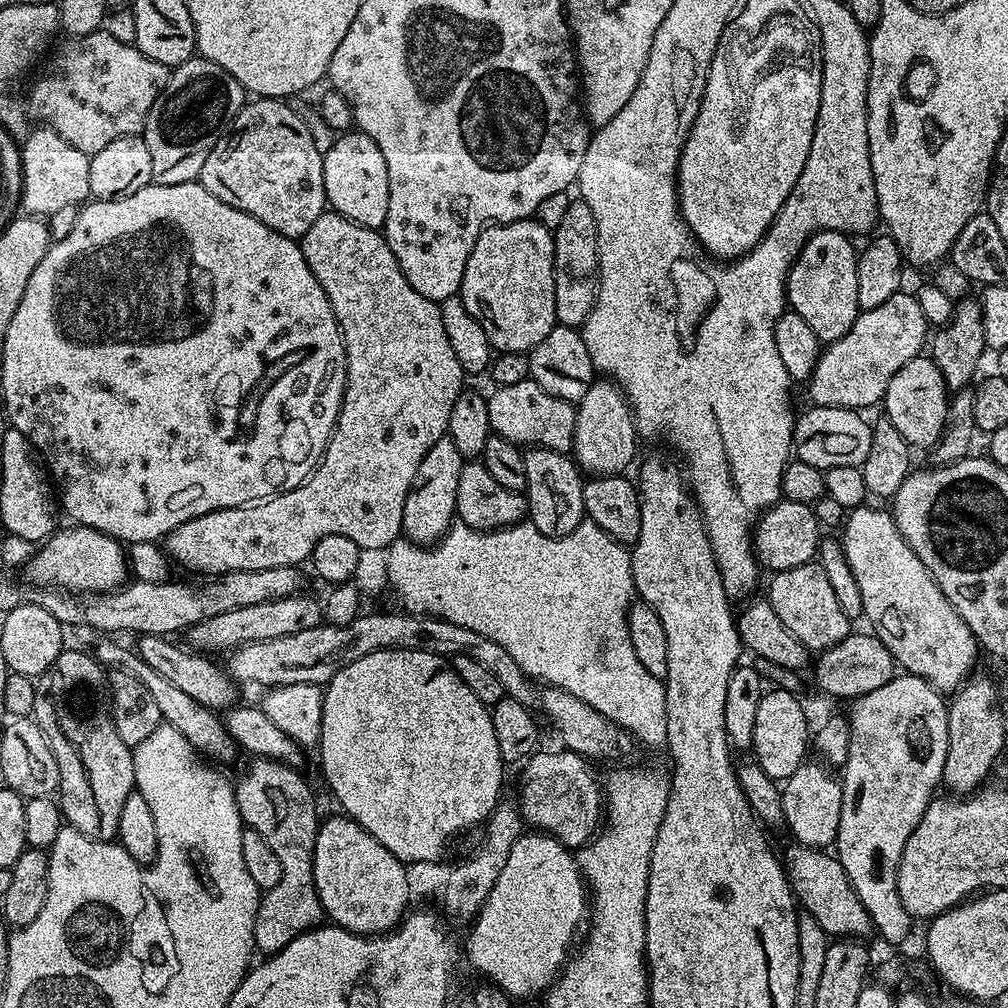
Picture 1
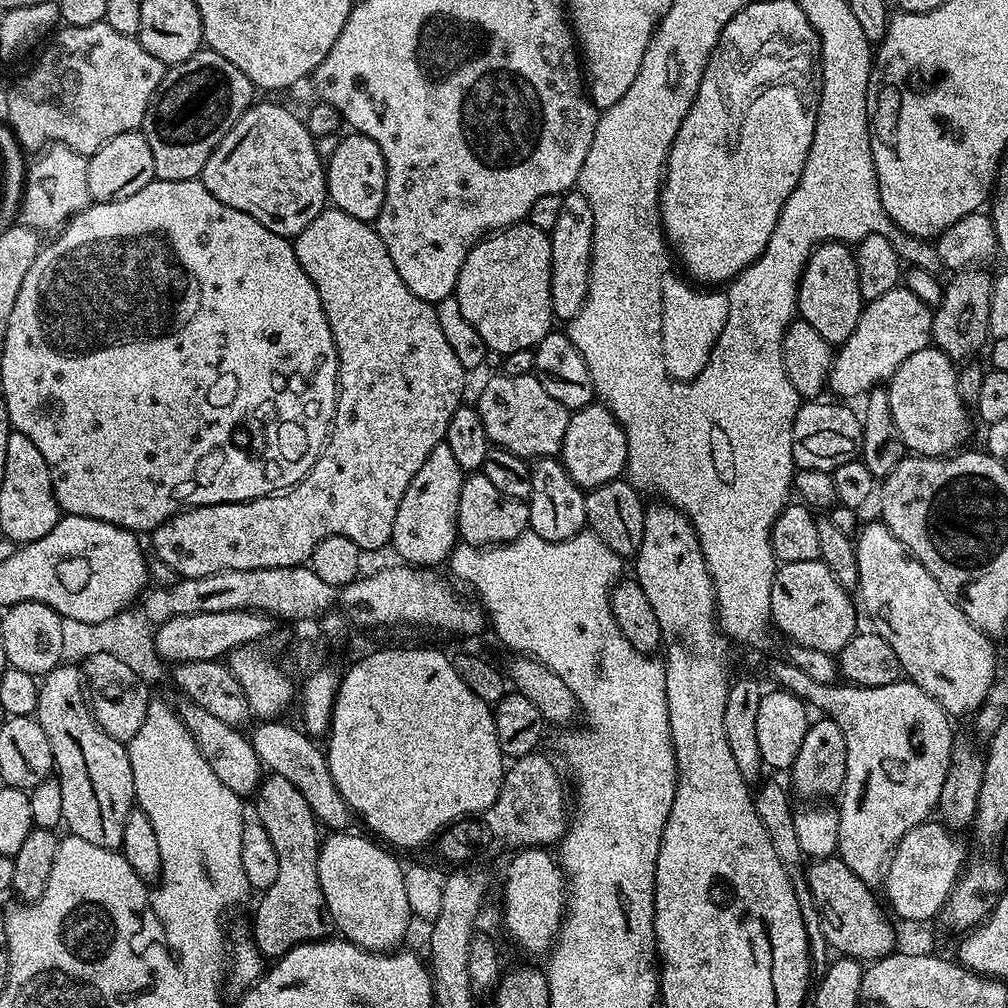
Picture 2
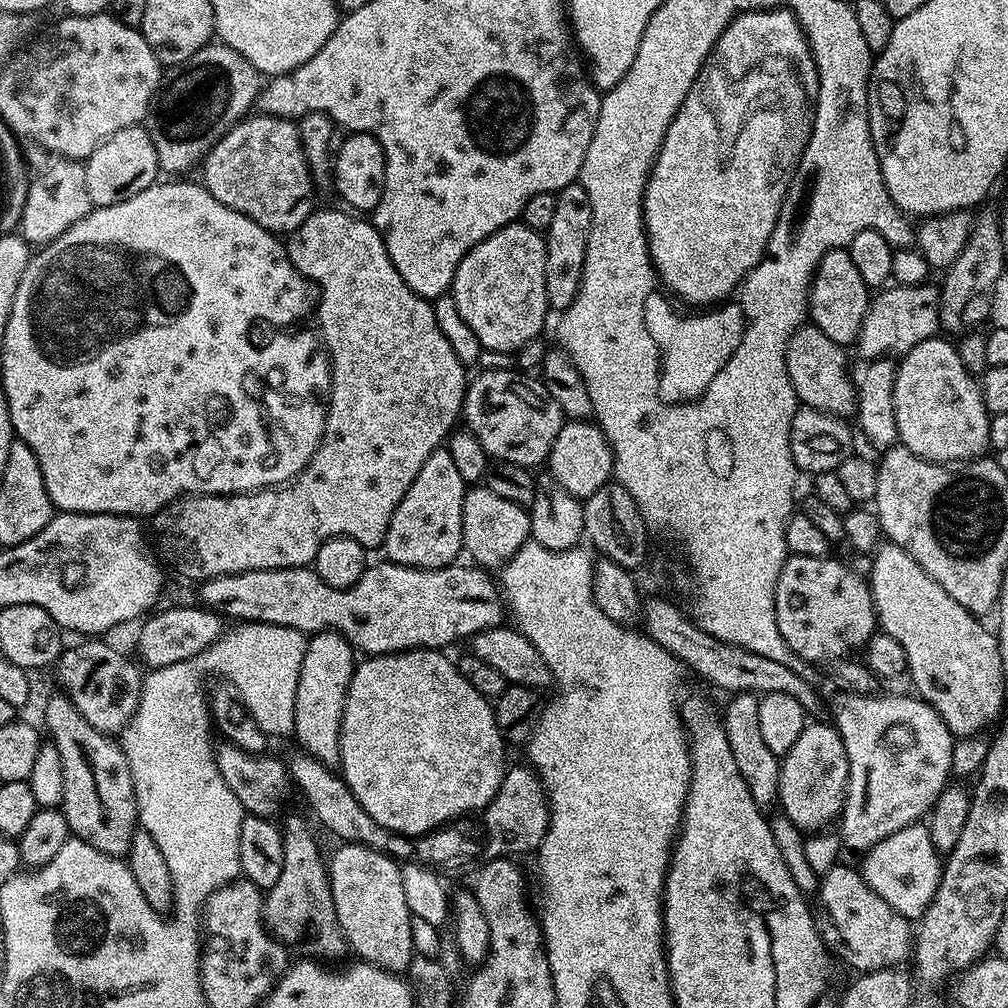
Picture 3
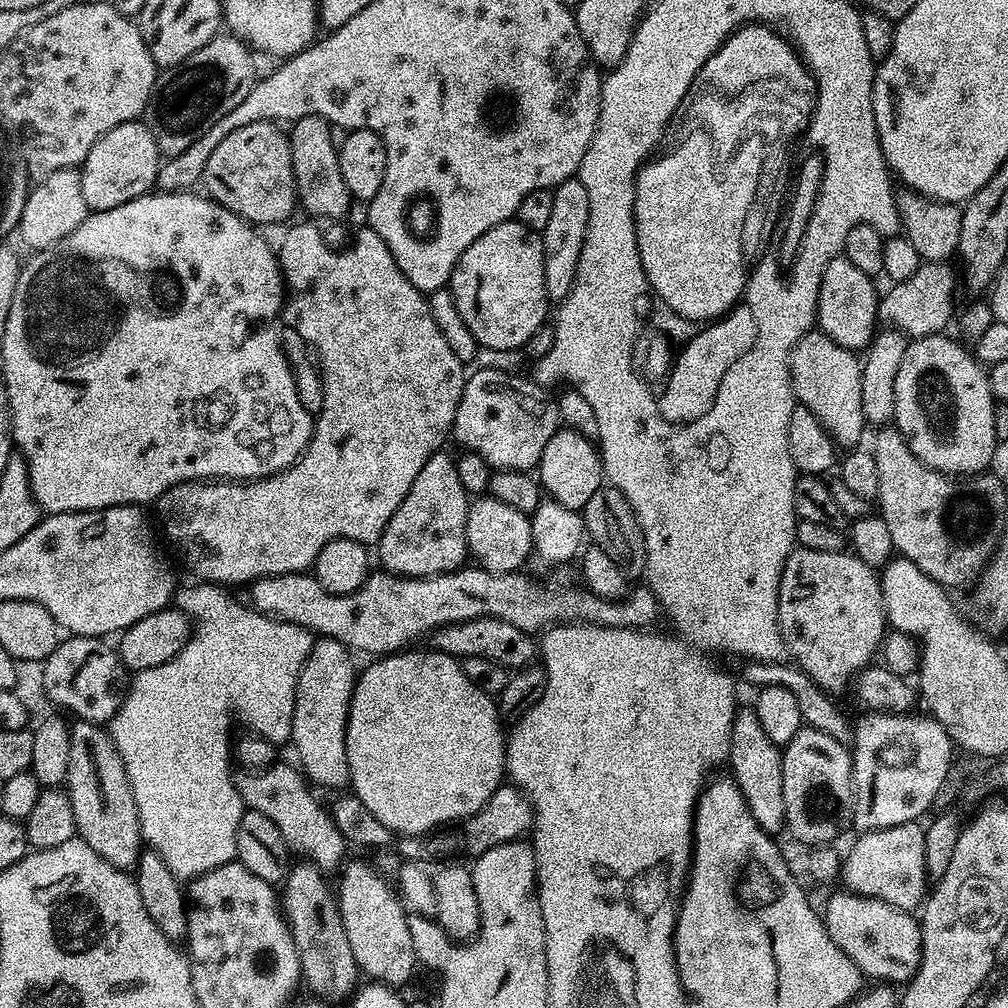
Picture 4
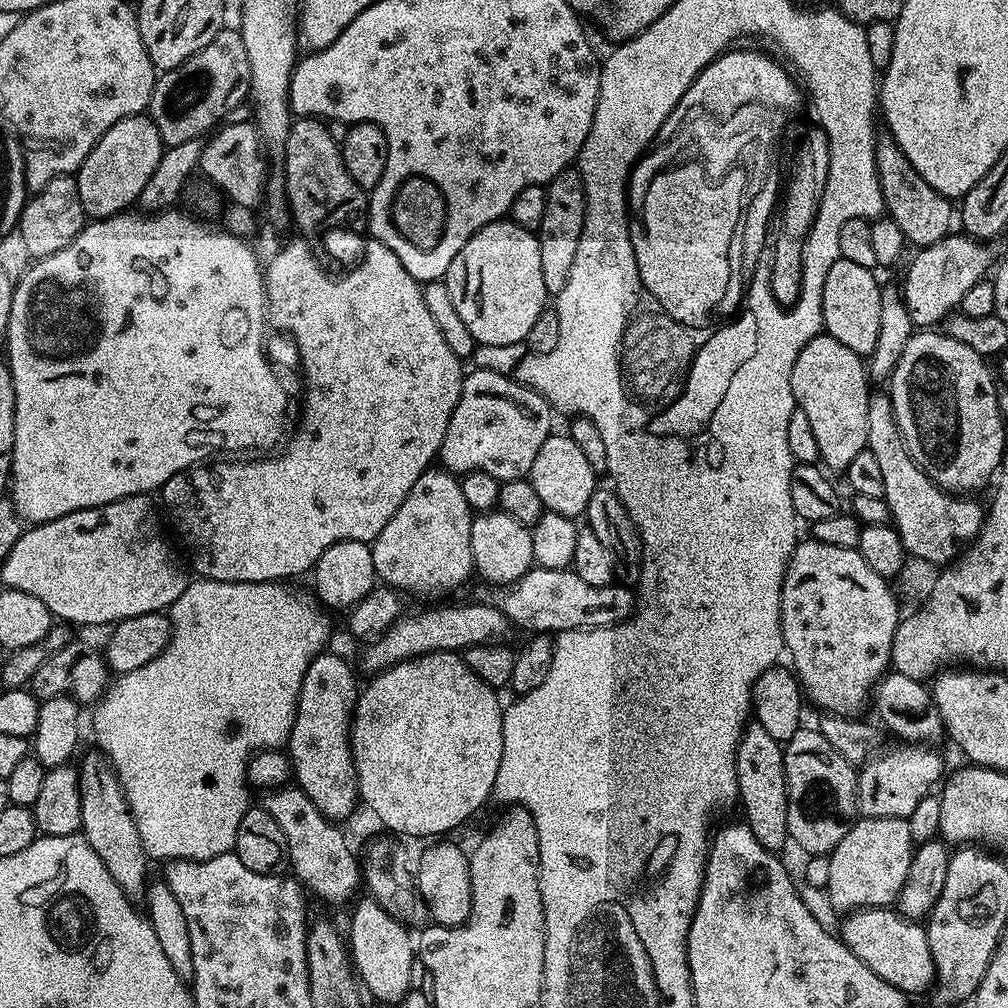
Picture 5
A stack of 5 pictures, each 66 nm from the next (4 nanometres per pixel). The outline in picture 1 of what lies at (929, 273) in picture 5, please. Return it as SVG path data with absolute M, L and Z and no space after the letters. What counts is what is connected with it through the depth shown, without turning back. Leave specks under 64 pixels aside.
M907 290L896 292L894 298L886 298L882 306L861 312L854 326L850 326L842 338L831 341L821 351L816 369L806 384L811 403L818 408L853 410L865 410L871 404L879 405L894 374L898 374L906 362L925 351L929 336L928 319L922 314L922 306L915 295Z

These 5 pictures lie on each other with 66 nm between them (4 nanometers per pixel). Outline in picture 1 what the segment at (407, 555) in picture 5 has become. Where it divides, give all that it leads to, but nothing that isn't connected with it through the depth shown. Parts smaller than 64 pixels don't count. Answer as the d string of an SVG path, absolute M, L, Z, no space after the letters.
M447 434L430 446L426 458L422 458L422 466L418 466L418 474L414 474L410 494L406 494L406 506L402 506L400 531L403 539L411 540L413 544L431 546L446 535L456 516L458 477L462 475L465 463L466 458L458 454L458 446L454 446Z

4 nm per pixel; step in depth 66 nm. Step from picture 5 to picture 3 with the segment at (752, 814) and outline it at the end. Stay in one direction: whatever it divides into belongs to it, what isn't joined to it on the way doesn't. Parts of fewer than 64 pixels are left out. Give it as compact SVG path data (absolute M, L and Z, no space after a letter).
M737 692L729 700L732 701L725 706L724 714L722 710L722 723L726 742L730 742L730 754L734 754L734 762L738 762L738 774L742 774L746 790L750 790L750 798L754 798L759 808L768 810L778 800L781 757L776 756L762 739L762 729L758 726L760 696L755 692Z

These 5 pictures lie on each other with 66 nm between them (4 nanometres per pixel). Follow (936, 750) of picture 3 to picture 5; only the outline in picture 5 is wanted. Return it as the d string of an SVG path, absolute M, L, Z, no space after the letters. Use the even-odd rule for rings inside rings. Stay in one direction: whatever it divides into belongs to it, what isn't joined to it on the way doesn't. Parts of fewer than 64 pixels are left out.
M900 742L889 752L881 751L873 755L859 769L856 781L856 806L861 817L894 818L909 817L918 802L933 791L941 779L940 771L944 764L935 752L935 747L920 742ZM884 752L884 753L883 753ZM881 755L881 756L880 756ZM940 776L940 777L939 777Z

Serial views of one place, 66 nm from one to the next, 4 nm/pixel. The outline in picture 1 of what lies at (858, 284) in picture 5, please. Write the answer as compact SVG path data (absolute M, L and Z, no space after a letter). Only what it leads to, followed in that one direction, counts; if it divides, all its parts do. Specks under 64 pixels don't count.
M816 232L792 263L788 275L786 304L808 323L810 330L822 342L842 338L859 318L858 306L858 255L857 245L852 245L843 232Z

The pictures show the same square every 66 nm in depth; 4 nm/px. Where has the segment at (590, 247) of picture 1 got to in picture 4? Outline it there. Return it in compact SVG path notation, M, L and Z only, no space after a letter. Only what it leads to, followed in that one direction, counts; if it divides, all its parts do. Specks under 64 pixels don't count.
M578 178L556 185L551 189L551 193L554 207L550 219L546 222L546 230L542 234L544 277L549 301L559 302L570 294L574 278L578 274L578 254L582 254L582 242L586 238L586 226L590 222L590 194L586 194L586 186L582 186Z

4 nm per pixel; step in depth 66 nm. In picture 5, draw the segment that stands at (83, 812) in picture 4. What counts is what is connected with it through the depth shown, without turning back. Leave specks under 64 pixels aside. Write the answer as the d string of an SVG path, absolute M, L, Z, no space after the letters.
M91 750L78 764L80 774L80 797L82 798L82 826L80 832L84 841L102 858L106 870L110 870L110 878L118 882L120 889L128 895L129 900L136 902L147 893L150 883L148 863L150 857L144 848L142 838L138 834L138 826L128 809L128 800L124 797L116 772L104 758L104 753Z

